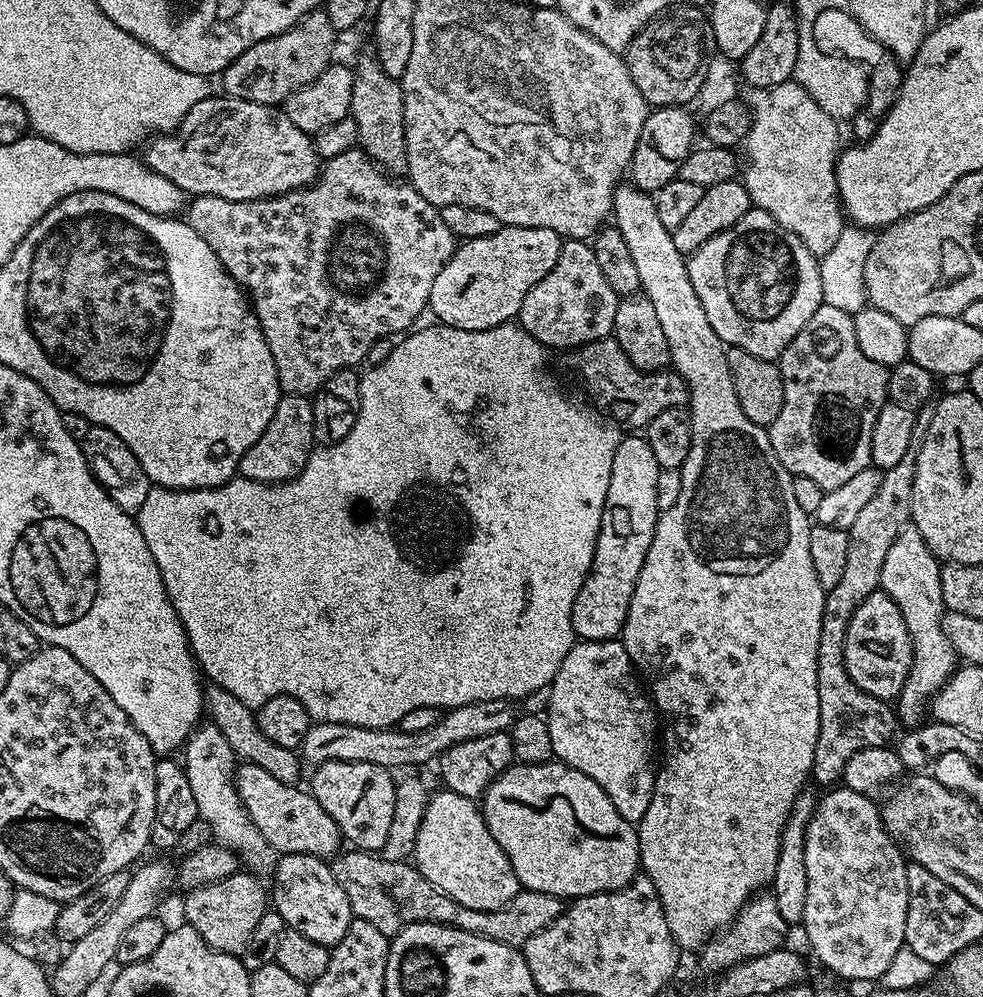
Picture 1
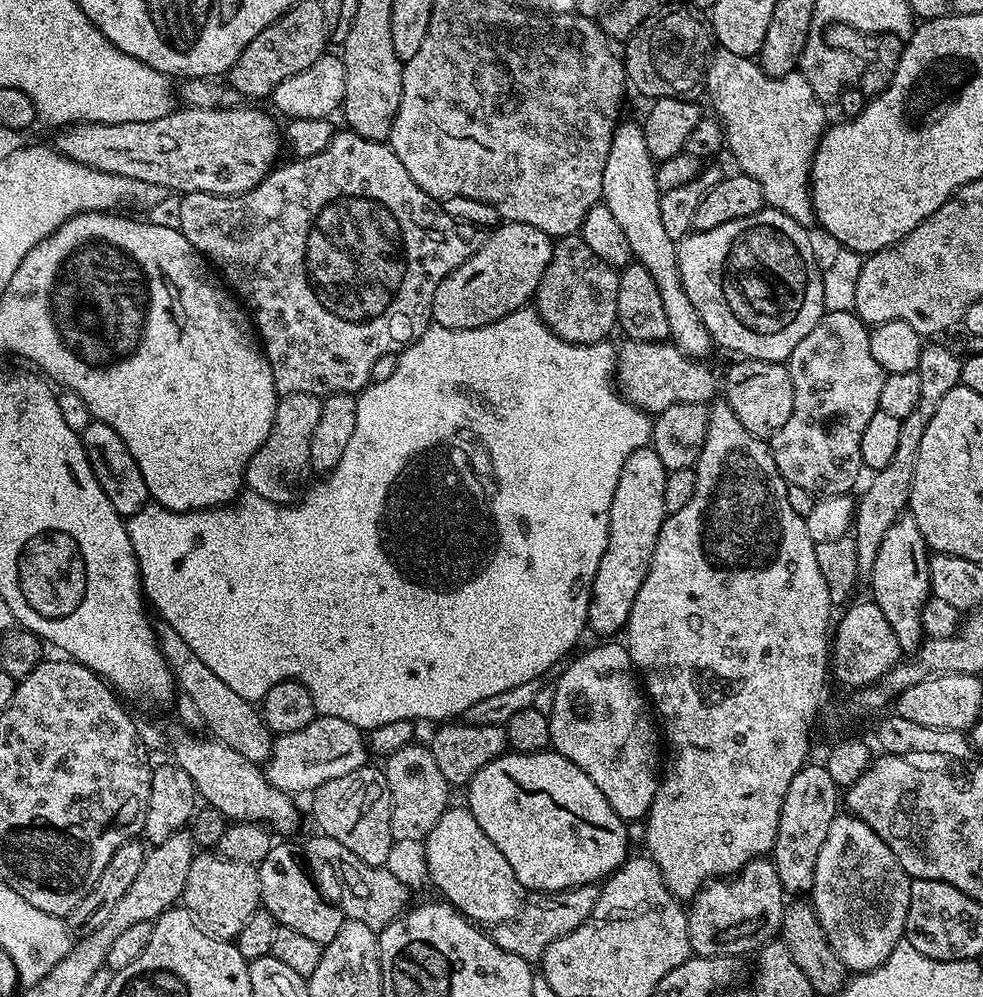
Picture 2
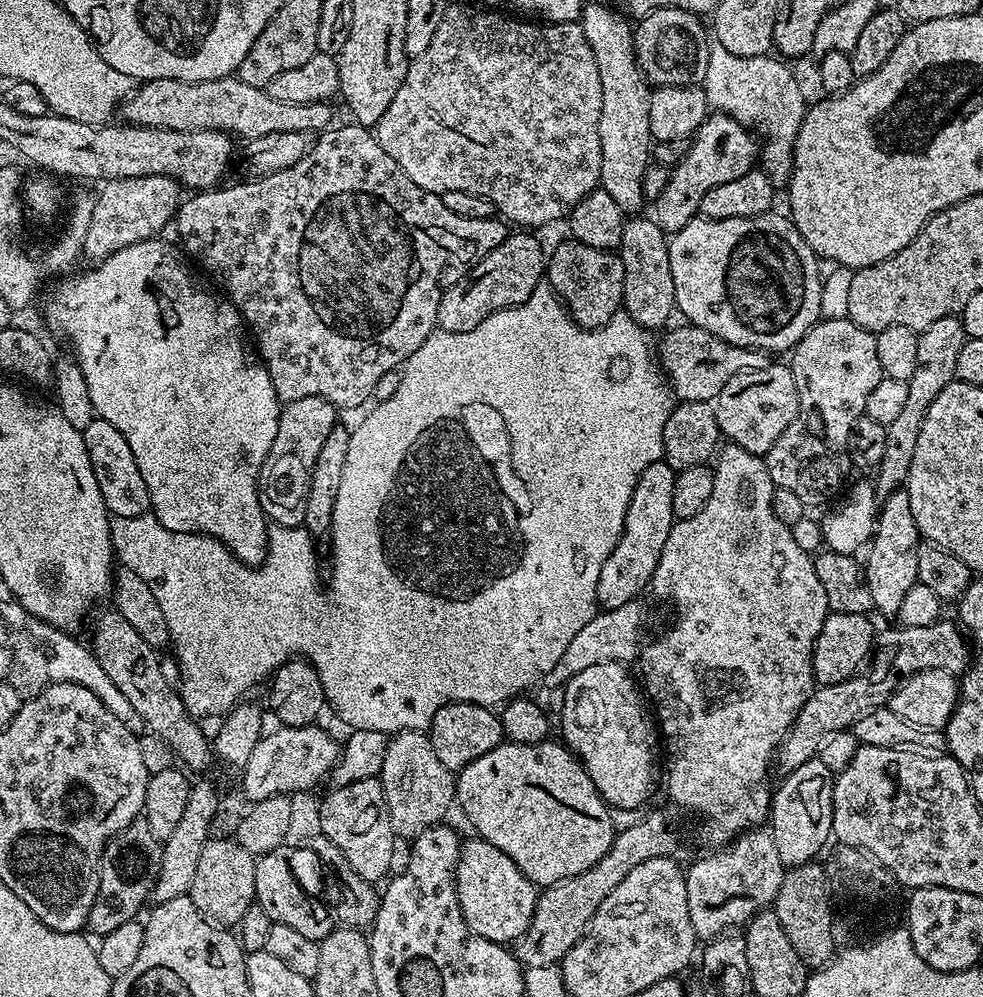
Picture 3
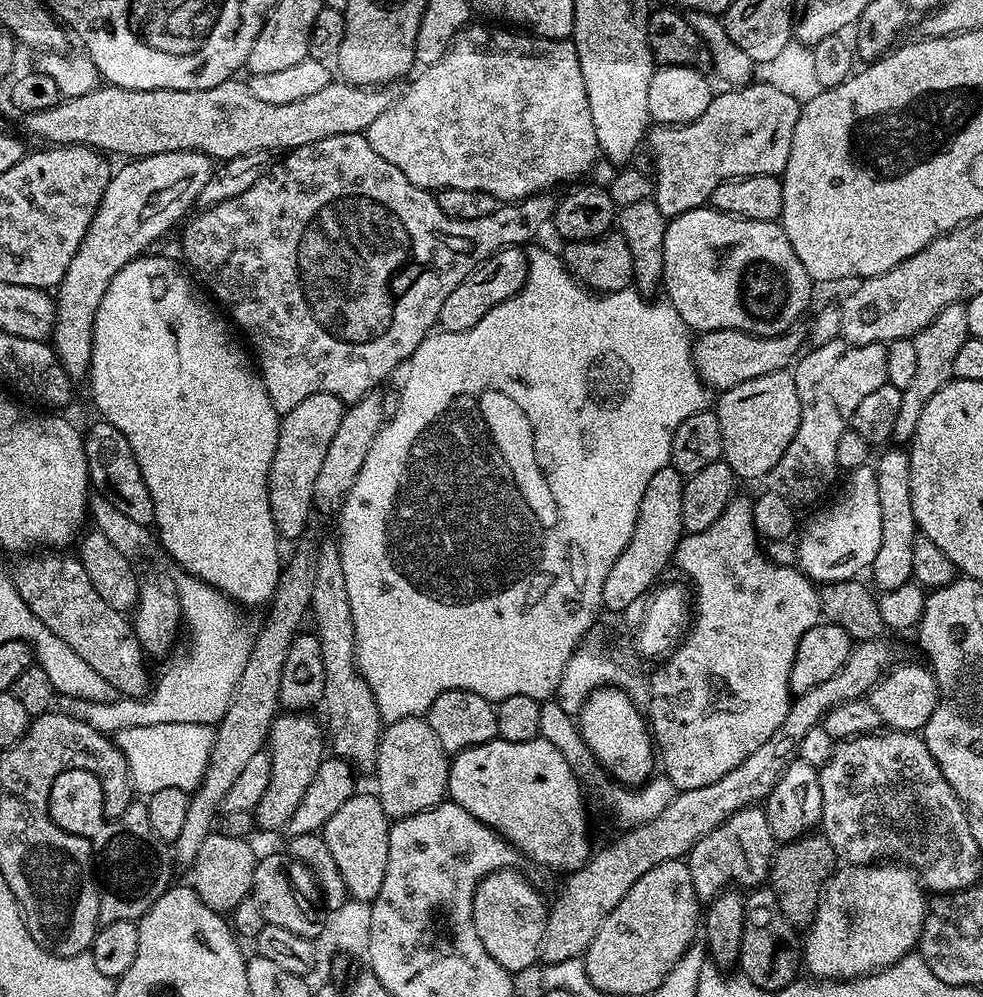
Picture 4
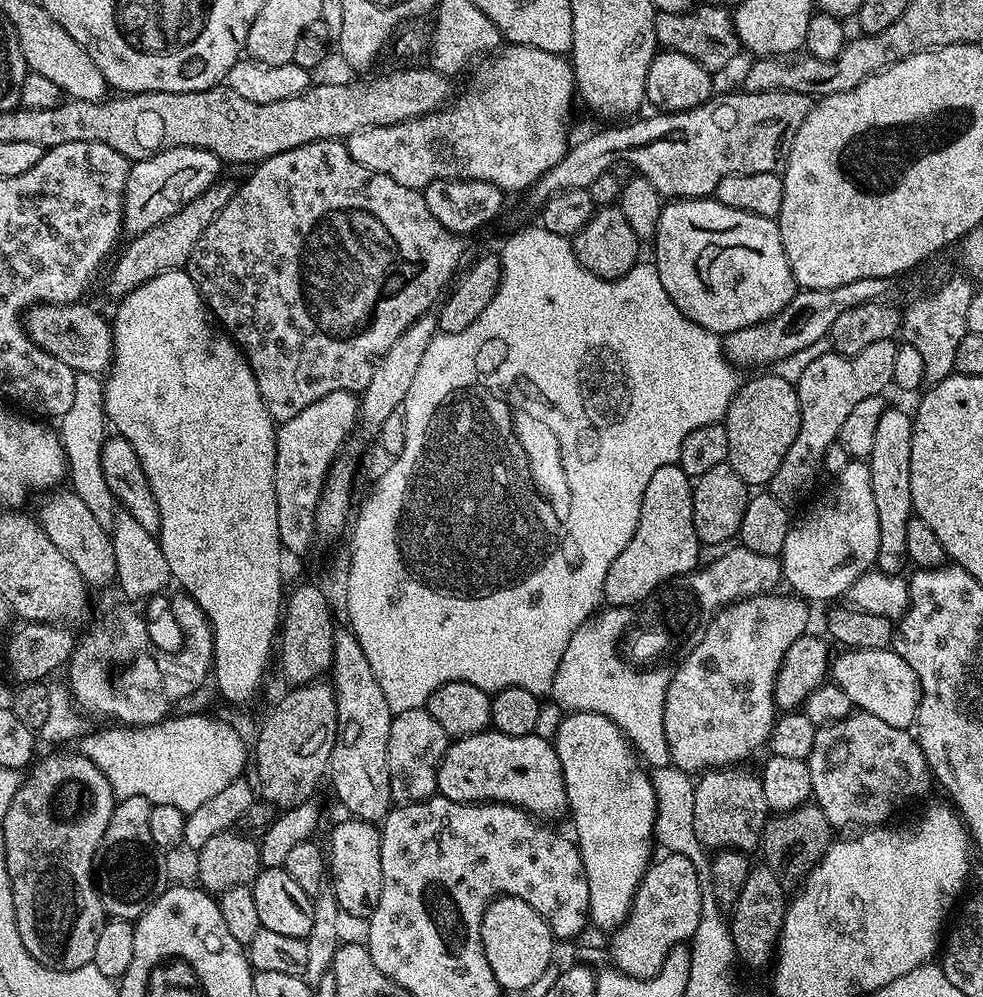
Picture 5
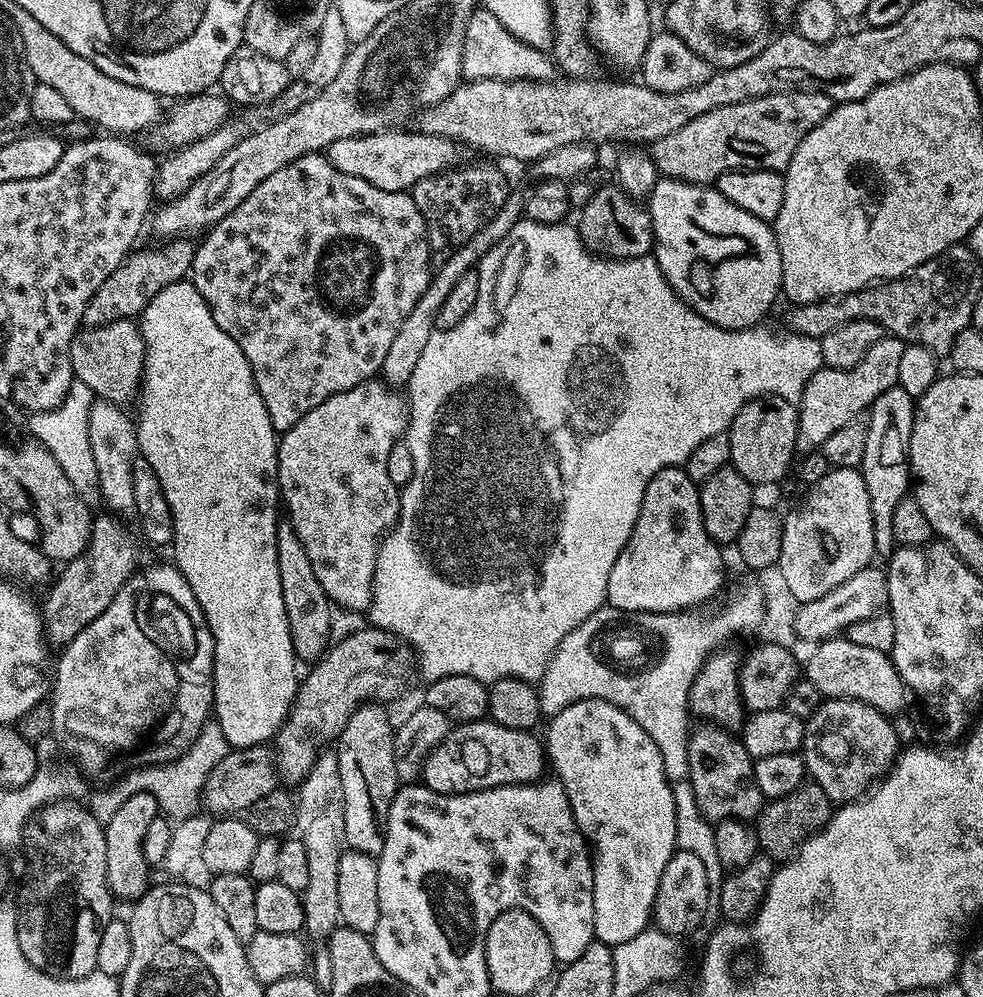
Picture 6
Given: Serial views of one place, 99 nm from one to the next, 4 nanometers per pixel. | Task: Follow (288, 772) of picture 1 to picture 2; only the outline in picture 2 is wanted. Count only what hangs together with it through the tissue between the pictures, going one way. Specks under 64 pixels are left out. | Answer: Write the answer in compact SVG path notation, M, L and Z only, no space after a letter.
M157 619L154 627L156 641L166 658L168 669L172 672L175 687L189 695L198 705L203 727L215 739L230 746L230 750L238 750L242 758L263 765L272 753L274 733L265 726L261 709L253 701L242 698L242 694L230 690L230 686L226 686L226 682L222 682L222 678L218 678L218 674L214 674L214 670L210 670L210 666L206 666L206 662L202 662L202 658L198 658L194 650L190 650L190 646L186 646L186 638L182 638L182 634L174 630L174 626Z

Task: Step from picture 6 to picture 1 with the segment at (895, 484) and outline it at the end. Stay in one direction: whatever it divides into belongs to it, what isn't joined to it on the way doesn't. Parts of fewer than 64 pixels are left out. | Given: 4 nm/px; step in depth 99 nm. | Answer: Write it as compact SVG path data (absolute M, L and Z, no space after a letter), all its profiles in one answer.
M911 526L903 528L898 538L894 538L894 546L890 546L882 565L879 591L885 592L894 600L894 606L898 606L912 643L912 665L894 704L896 719L905 729L925 723L926 709L932 697L958 667L954 646L950 646L950 638L946 638L942 630L946 609L942 598L941 567L941 561L936 559L930 546L926 546L922 534Z

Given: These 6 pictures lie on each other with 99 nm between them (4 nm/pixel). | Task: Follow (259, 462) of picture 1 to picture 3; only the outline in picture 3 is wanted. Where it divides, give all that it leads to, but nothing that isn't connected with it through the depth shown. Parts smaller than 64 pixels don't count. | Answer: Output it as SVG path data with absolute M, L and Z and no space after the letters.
M311 396L298 398L280 409L278 434L274 434L274 443L270 445L270 454L262 462L260 476L256 479L258 502L265 517L273 525L282 528L301 527L306 518L306 498L310 498L310 478L314 474L314 462L318 462L318 453L326 442L332 428L337 427L338 410L326 398Z

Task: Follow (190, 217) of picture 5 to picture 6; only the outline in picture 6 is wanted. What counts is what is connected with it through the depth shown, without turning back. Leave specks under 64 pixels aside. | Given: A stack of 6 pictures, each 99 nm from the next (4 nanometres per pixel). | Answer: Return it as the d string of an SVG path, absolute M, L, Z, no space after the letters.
M172 238L161 248L137 247L135 251L121 262L118 270L98 286L91 296L87 297L84 308L84 324L93 328L101 328L115 320L132 320L139 317L144 308L158 294L174 282L185 279L192 271L196 244L188 238Z

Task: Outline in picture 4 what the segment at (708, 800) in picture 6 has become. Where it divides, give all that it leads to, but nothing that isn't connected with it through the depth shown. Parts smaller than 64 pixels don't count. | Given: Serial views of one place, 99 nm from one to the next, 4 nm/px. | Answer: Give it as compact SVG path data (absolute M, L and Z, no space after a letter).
M749 806L730 814L726 822L722 822L706 838L702 838L689 850L686 863L690 870L690 882L694 882L694 890L701 901L711 901L726 888L739 886L751 890L763 885L768 879L768 871L772 868L772 854L778 842L772 836L767 811L760 806Z

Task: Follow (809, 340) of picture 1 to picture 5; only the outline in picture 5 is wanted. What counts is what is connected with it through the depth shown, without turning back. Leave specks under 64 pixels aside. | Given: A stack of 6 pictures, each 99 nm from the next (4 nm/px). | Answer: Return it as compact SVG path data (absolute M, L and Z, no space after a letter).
M895 339L874 342L853 356L842 356L835 350L824 350L813 355L810 366L802 370L802 378L795 381L800 403L800 429L798 438L786 450L782 466L766 485L766 490L778 502L789 506L800 504L816 488L824 472L824 455L832 444L840 439L842 422L846 422L850 410L865 398L879 396L894 378L894 354L898 347Z

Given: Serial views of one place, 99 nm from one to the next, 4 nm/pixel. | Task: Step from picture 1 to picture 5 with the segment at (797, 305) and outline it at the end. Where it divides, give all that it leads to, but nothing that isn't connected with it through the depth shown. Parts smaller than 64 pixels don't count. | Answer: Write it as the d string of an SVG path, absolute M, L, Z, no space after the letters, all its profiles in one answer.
M714 198L665 203L658 218L655 244L654 263L658 278L662 278L662 286L666 286L666 294L670 294L670 302L674 302L686 318L711 332L733 332L769 320L797 294L798 285L782 246L779 223L758 214L746 214L730 206L722 206L722 202Z

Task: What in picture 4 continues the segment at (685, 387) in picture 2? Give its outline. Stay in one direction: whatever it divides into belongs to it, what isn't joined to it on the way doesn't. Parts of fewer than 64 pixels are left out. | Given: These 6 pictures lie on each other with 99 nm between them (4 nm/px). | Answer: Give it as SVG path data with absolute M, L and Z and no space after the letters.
M733 328L699 333L692 345L692 361L696 373L709 389L721 393L742 382L750 382L750 378L762 378L762 374L783 372L797 359L801 351L800 343L803 345L806 340L803 331L796 331L789 330L777 336L755 336Z

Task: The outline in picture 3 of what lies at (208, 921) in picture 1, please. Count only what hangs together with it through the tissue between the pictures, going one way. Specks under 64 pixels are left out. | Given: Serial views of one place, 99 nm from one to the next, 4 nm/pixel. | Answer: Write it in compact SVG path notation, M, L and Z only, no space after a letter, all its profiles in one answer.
M209 839L202 846L202 854L198 858L198 867L194 873L194 882L190 882L188 897L198 906L198 910L213 924L221 926L239 925L242 914L250 910L256 898L254 890L254 870L257 857L250 854L235 839Z

